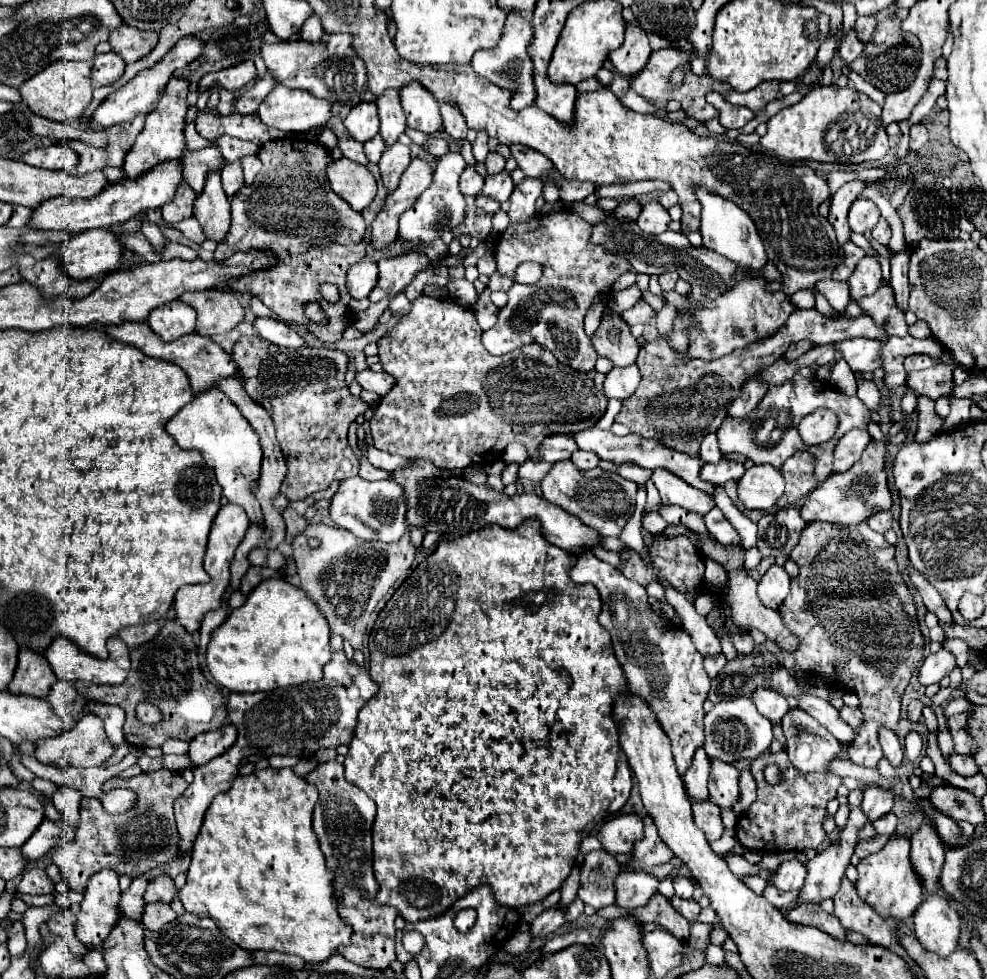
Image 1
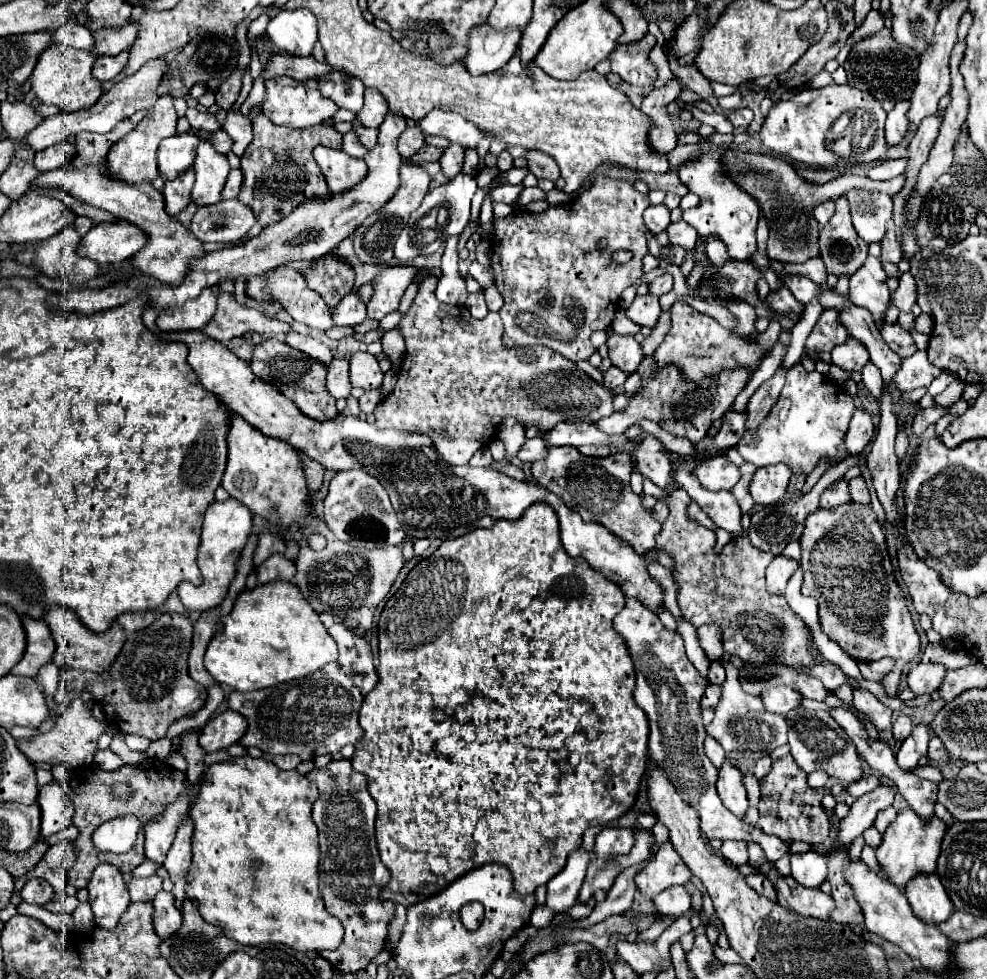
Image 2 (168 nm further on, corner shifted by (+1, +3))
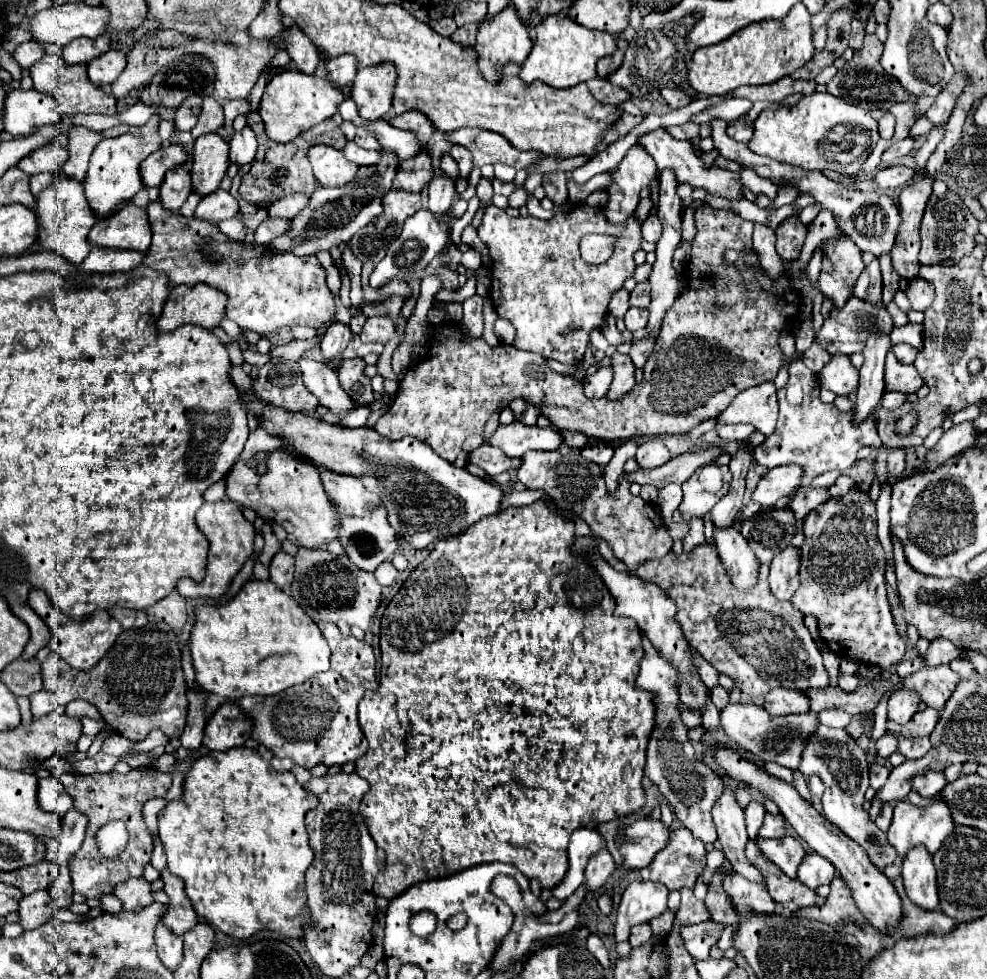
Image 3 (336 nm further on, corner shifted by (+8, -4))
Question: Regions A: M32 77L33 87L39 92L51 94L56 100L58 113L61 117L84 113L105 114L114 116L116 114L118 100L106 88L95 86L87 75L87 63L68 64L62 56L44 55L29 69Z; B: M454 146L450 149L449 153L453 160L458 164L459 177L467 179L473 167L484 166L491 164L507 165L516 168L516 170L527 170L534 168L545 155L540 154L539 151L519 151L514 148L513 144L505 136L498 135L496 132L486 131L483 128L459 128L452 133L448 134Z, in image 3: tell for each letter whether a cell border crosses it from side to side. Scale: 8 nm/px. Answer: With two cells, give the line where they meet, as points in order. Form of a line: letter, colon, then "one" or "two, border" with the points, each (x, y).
A: one
B: two, border (454, 145), (456, 143), (461, 144), (470, 153), (474, 165)

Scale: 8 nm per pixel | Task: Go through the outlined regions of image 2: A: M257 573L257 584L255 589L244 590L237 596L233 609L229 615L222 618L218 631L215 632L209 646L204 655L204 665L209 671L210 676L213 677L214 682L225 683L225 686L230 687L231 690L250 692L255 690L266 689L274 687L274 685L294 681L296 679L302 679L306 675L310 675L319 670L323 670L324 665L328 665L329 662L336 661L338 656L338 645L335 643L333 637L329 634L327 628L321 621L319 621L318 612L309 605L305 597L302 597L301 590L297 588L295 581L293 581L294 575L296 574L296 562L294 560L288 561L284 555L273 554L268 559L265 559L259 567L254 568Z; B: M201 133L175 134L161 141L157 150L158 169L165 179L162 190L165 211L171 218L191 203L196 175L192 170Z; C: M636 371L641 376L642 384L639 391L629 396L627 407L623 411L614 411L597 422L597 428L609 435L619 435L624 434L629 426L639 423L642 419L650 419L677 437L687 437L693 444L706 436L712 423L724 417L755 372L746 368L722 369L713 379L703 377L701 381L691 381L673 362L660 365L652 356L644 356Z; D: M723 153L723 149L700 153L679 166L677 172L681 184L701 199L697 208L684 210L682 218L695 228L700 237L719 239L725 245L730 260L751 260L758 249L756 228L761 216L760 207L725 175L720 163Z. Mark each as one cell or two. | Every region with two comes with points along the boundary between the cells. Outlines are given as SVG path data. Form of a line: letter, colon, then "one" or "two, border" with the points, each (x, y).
A: two, border (292, 581), (277, 579), (258, 584)
B: two, border (191, 170), (187, 170), (172, 179), (165, 180)
C: one
D: one

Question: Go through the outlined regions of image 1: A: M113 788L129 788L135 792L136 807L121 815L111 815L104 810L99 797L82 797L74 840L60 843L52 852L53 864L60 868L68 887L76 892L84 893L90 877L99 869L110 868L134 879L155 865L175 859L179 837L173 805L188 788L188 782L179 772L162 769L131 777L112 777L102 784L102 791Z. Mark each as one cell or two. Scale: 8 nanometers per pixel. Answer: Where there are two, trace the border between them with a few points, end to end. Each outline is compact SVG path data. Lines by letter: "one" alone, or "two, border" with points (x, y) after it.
A: one

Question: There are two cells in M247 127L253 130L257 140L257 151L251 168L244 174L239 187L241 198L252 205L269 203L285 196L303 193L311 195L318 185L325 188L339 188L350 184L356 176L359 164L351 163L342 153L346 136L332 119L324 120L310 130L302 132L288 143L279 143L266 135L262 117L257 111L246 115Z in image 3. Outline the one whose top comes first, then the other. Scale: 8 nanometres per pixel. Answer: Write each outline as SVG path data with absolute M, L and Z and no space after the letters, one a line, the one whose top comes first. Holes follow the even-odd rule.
M257 111L249 112L246 119L248 121L247 127L250 127L256 135L257 151L249 172L242 177L239 193L244 201L256 206L261 202L268 204L292 194L313 194L319 183L311 170L309 159L307 159L309 149L317 144L327 144L337 149L344 149L347 144L346 136L332 119L324 120L321 124L302 132L301 135L288 143L275 142L266 135L262 117Z
M317 144L310 148L307 159L317 182L325 188L339 188L350 184L359 169L359 164L346 159L342 149L327 144Z

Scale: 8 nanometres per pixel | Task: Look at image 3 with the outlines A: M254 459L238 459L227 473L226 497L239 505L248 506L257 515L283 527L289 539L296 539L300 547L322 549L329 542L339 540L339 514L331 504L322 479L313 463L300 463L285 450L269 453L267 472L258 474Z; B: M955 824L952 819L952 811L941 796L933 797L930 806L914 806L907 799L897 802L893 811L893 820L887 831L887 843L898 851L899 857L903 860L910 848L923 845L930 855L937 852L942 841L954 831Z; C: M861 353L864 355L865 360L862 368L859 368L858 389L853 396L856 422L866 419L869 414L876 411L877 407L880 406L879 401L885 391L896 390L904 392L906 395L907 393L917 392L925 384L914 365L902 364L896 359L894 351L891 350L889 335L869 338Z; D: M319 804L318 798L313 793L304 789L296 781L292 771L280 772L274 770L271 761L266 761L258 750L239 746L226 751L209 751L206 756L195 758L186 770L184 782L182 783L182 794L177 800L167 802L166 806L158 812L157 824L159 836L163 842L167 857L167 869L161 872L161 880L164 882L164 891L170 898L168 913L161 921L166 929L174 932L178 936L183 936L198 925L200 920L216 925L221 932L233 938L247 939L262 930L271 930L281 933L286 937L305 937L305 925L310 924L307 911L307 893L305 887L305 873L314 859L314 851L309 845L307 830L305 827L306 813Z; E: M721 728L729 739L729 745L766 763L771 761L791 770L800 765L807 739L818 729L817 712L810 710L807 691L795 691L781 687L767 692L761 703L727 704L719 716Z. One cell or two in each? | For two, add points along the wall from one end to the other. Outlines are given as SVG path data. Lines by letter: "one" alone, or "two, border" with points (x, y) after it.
A: one
B: one
C: two, border (890, 350), (884, 358), (884, 370), (882, 372), (885, 390)
D: two, border (167, 869), (182, 881), (183, 890), (200, 919)
E: two, border (761, 703), (772, 715), (785, 715), (787, 713), (810, 710)

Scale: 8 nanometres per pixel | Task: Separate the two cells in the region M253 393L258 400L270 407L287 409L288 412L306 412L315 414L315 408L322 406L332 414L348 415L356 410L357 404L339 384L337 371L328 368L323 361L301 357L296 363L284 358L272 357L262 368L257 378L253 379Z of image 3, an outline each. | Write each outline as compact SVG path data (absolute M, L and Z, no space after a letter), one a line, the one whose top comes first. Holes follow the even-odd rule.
M304 356L297 363L303 374L303 384L318 398L320 406L335 415L348 415L356 410L357 404L339 384L337 371L328 368L323 361Z
M272 357L253 379L253 393L258 400L270 407L287 409L288 412L315 414L318 398L303 384L303 374L298 363Z

